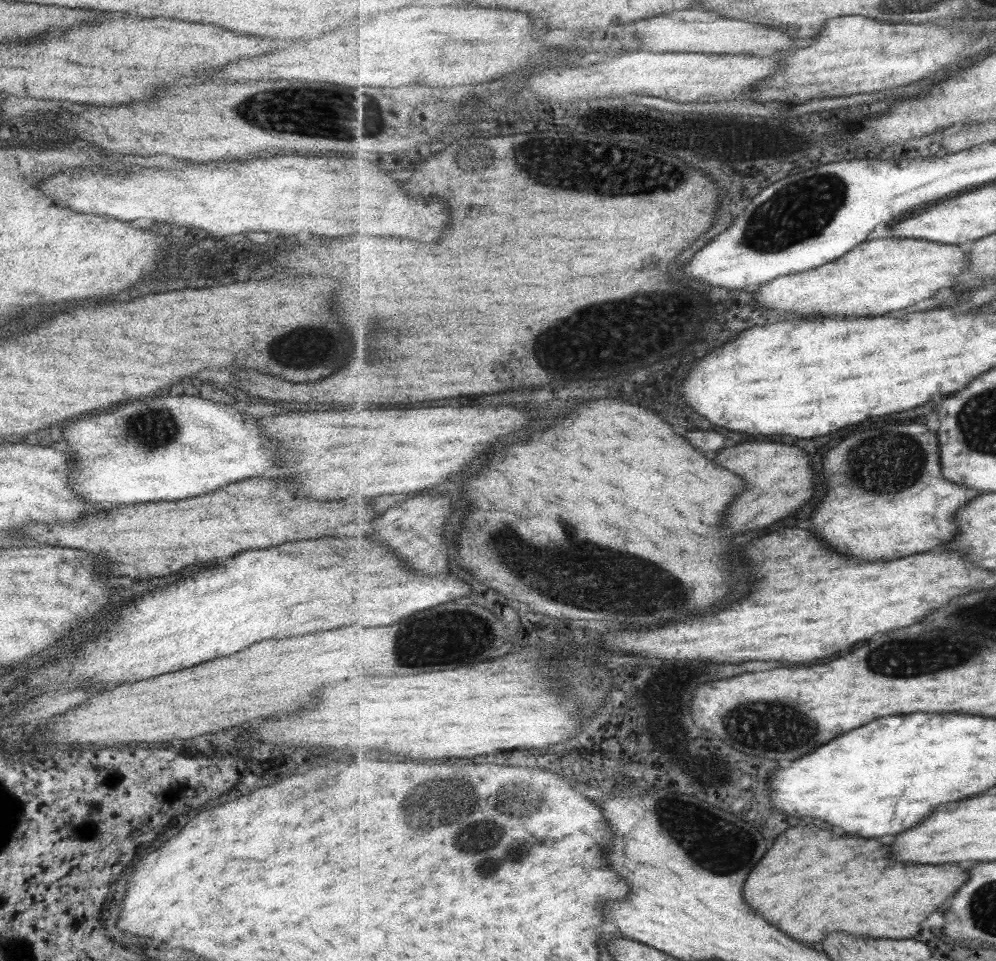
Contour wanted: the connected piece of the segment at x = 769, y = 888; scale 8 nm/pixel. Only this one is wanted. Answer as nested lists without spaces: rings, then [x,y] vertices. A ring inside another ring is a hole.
[[[809,824],[805,828],[789,828],[783,834],[783,842],[779,844],[777,840],[751,872],[745,896],[759,914],[771,920],[771,924],[805,944],[817,944],[835,930],[853,932],[857,936],[873,934],[873,938],[905,940],[919,936],[917,930],[921,930],[923,920],[937,912],[947,898],[955,896],[967,880],[969,872],[961,872],[961,866],[899,864],[891,860],[891,846],[887,844],[845,834],[839,836]],[[781,858],[791,860],[787,862],[791,864],[791,886],[783,890],[783,902]]]

